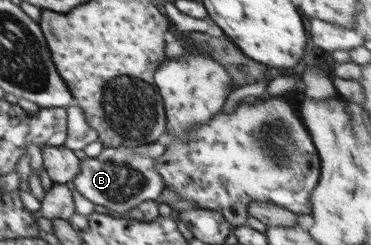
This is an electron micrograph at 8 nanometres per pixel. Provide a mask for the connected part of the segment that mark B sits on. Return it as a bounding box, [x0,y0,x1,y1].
[73,147,164,213]

